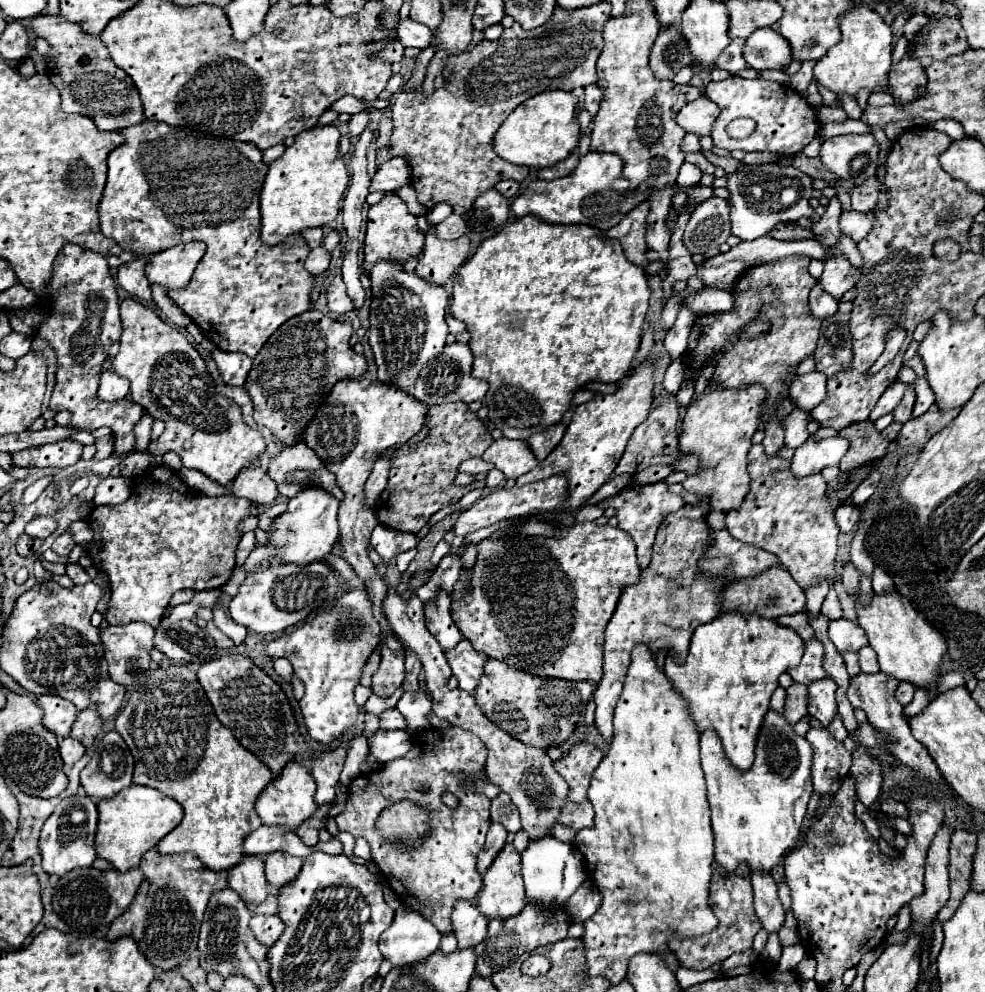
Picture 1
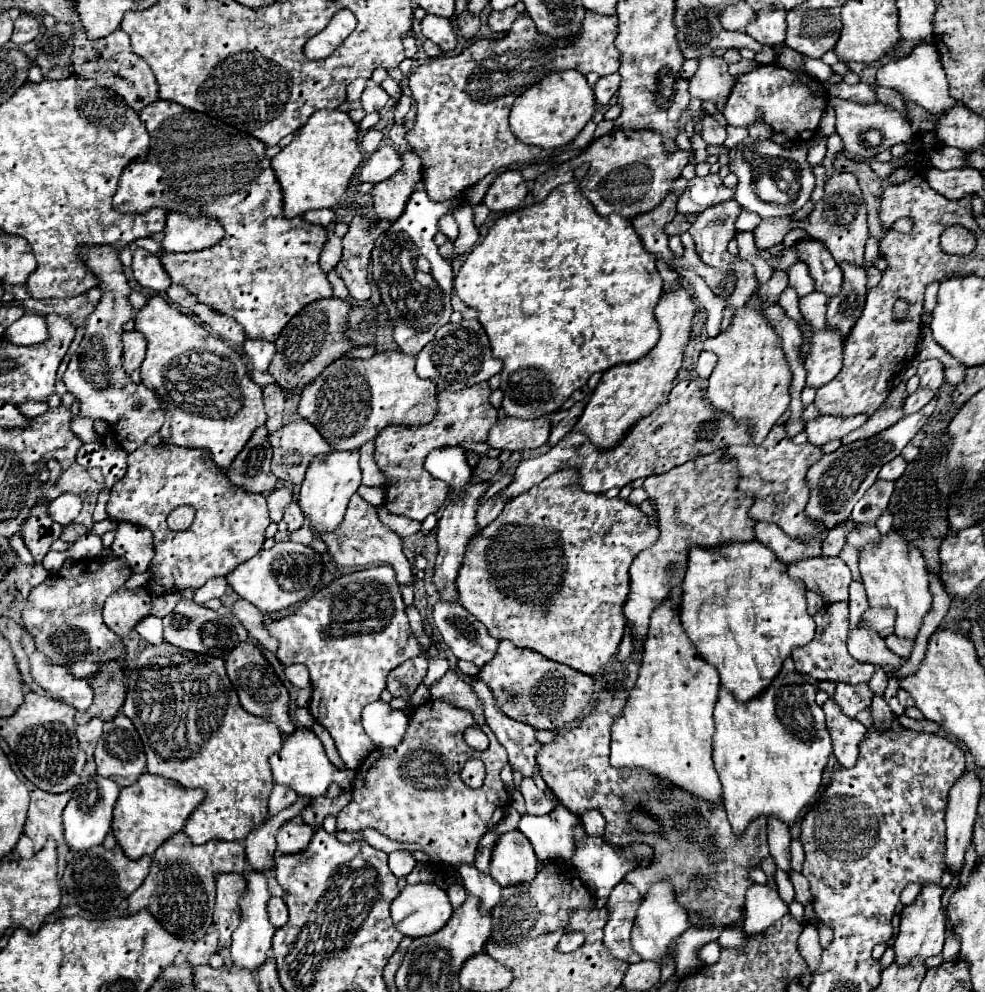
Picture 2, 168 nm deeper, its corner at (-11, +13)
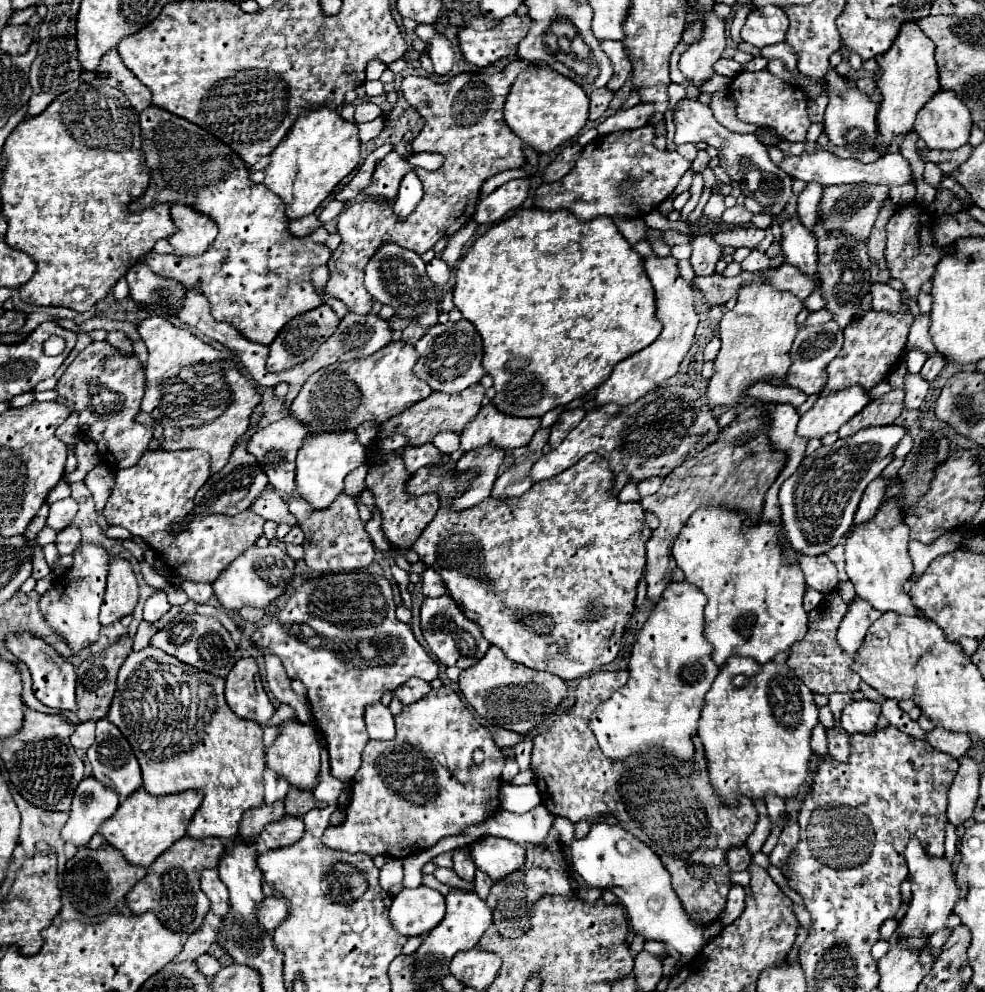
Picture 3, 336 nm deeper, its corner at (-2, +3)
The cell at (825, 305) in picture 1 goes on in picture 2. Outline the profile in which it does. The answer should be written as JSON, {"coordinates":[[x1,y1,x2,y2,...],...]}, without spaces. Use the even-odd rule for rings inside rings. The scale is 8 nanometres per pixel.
{"coordinates":[[801,238,795,248,797,248,797,260,807,264,809,274,815,280,815,290,827,296,839,294,839,288,843,284,841,268,829,254,825,244,813,238]]}

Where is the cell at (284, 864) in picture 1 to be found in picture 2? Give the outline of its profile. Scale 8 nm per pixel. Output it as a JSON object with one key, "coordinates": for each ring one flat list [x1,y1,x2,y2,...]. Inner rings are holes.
{"coordinates":[[289,820,277,830,277,852,281,854,303,852,303,848,307,848,307,844,311,842,311,836,313,828,309,824]]}

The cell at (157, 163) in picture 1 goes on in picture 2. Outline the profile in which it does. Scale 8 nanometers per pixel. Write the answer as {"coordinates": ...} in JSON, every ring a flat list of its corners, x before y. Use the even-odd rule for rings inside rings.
{"coordinates":[[157,100,153,104,149,104,147,108,143,108,139,112,141,116,141,122,145,122,147,126,147,132,151,136,151,148,149,148,149,158,145,162,135,162,135,164,129,164,119,180,119,190,117,194,113,196,113,208,119,210,119,212,133,212,133,214,141,214,141,212,147,212,149,208,165,208,165,210,179,210,179,212,185,212,185,214,207,214,207,216,213,216,217,218,223,228,225,228,225,236,219,244,215,244,213,248,207,248,207,250,201,250,201,252,193,252,193,254,173,254,173,252,167,252,163,250,161,252,161,264,163,268,167,270,167,274,171,276,173,284,183,284,191,294,197,296,199,302,215,308,215,312,219,314,225,314,225,316,231,316,235,320,239,320,239,324,245,328,247,336,249,338,255,338,255,340,267,340,267,342,275,342,279,332,283,330,283,326,307,304,315,302,315,300,321,300,321,298,331,298,333,296,333,288,327,280,327,276,323,276,321,268,319,268,319,254,321,254,321,248,323,244,327,242,327,230,323,226,315,226,315,224,307,224,303,218,285,218,283,216,283,194,281,194,281,184,277,182,275,174,273,174,273,168,271,168,271,162,265,158,265,146,251,138,249,134,245,132,239,132,237,128,233,126,227,126,207,114,201,114,201,112,193,112,185,106,179,106,175,102,167,102,167,100]]}

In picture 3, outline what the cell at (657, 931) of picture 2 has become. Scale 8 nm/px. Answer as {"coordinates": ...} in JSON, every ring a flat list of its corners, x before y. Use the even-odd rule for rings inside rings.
{"coordinates":[[558,816,552,822,552,830,556,830,560,834,564,858,582,876,582,880,590,888,610,890,618,898,618,902,626,908,628,926,630,926,634,936,642,936,642,940,658,940,658,942,672,946,681,955,682,962,680,963,682,965,688,964,692,958,696,958,700,954,702,944,704,944,702,928,698,924,694,924,688,918,688,914,682,910,682,904,678,902,678,896,672,890,670,874,664,870,660,858,644,842,638,842,638,838,634,838,632,834,622,830,620,826,608,826,608,824,594,824,584,838,576,838,574,836,574,824,570,820,558,818]]}

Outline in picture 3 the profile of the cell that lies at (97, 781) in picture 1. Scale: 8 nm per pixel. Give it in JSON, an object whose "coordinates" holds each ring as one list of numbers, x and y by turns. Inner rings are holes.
{"coordinates":[[106,718,96,722,96,742,88,748,86,756,92,764,94,778,98,778,98,782,102,782,104,786,110,786,120,798,130,796,134,790,138,790,142,786,140,766,138,766,138,760,132,752,132,746,122,736,122,732,112,722,108,722]]}

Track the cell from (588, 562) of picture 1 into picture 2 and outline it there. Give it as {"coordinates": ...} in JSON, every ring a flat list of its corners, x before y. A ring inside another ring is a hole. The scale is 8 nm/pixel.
{"coordinates":[[565,468,563,472,555,472,555,476,547,476,547,480,543,480,543,484,537,484,535,488,531,488,531,492,525,492,517,498,513,498,511,502,505,504,505,508,501,510,501,514,483,530,477,530,467,548,465,548,465,556,463,556,463,564,461,570,457,574,457,592,459,592,459,602,479,620,487,626,489,634,497,640,507,638,511,640,515,646,519,648,529,648,535,650,539,654,543,654,545,658,551,658,555,662,567,664,583,674,597,674,601,666,605,666,617,652,619,642,623,638,625,632,625,616,623,616,623,606,627,602,627,594,629,594,629,566,633,562,633,558,649,548,655,540,659,538,659,528,651,526,647,516,639,510,639,506,631,504,627,498,607,498,603,494,591,494,585,492,583,488,579,488,579,470,577,468]]}

